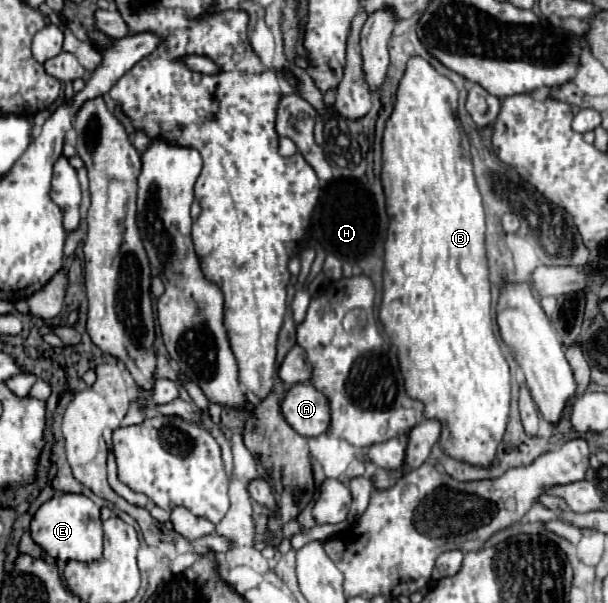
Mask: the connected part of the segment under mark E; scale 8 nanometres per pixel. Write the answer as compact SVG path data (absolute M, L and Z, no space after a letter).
M57 494L49 502L41 504L37 514L31 522L31 536L33 540L55 560L81 560L93 562L103 554L103 528L101 528L101 514L99 506L83 496L83 494Z

